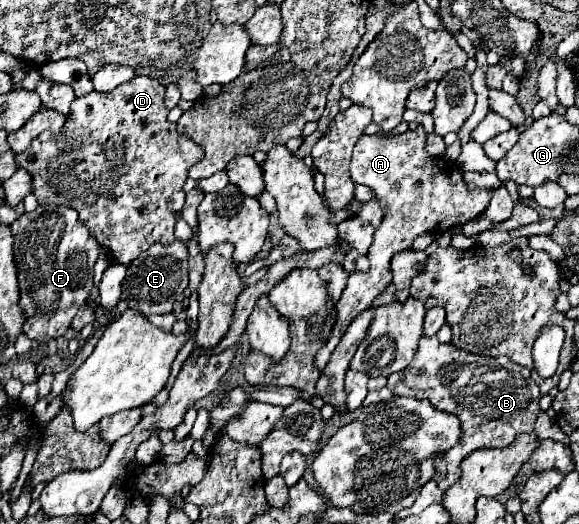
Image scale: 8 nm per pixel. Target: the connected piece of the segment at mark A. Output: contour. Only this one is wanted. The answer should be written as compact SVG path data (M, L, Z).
M417 126L415 130L407 130L407 132L397 134L393 138L385 138L385 136L377 136L377 134L371 134L371 136L363 134L353 148L351 178L355 184L365 184L375 192L379 204L383 206L385 218L383 218L381 226L375 230L371 250L367 252L371 270L349 274L347 286L345 286L339 302L335 304L337 322L331 330L329 340L315 354L315 366L319 372L325 370L335 346L339 344L341 336L345 334L351 320L359 314L359 310L369 308L371 300L391 284L389 260L393 258L395 252L411 248L413 240L423 232L441 234L453 226L461 226L461 224L469 222L479 212L483 212L489 204L489 190L487 188L477 188L473 192L467 192L463 172L459 170L459 166L455 162L435 158L425 152L423 126Z

